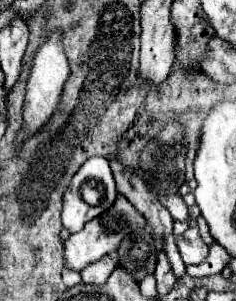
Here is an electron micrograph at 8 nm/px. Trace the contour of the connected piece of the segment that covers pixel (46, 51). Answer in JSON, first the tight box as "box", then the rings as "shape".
{"box":[19,34,69,140],"shape":[[[51,34],[51,38],[39,48],[39,52],[37,52],[37,56],[33,60],[33,68],[31,68],[31,76],[29,76],[29,84],[27,84],[27,96],[25,96],[25,100],[27,100],[27,106],[25,106],[25,130],[19,136],[19,140],[25,138],[27,134],[33,134],[39,126],[43,126],[49,120],[49,116],[55,112],[55,108],[59,104],[63,84],[65,84],[67,78],[69,78],[67,56],[63,52],[59,34]]]}

